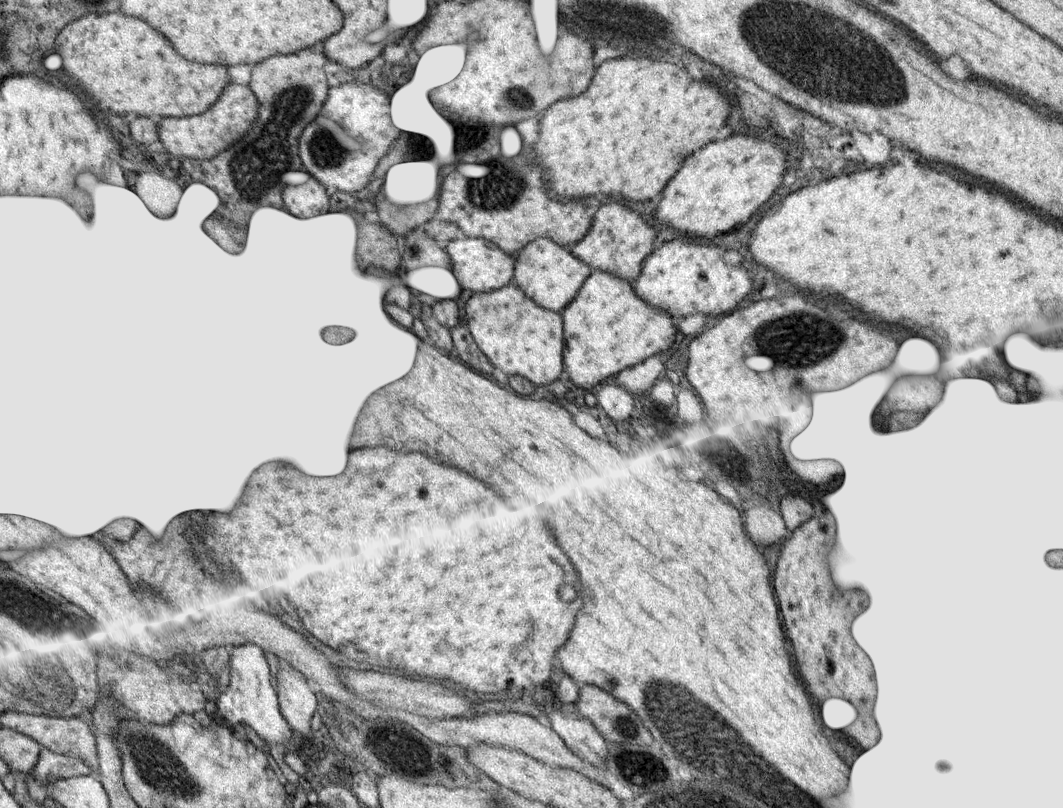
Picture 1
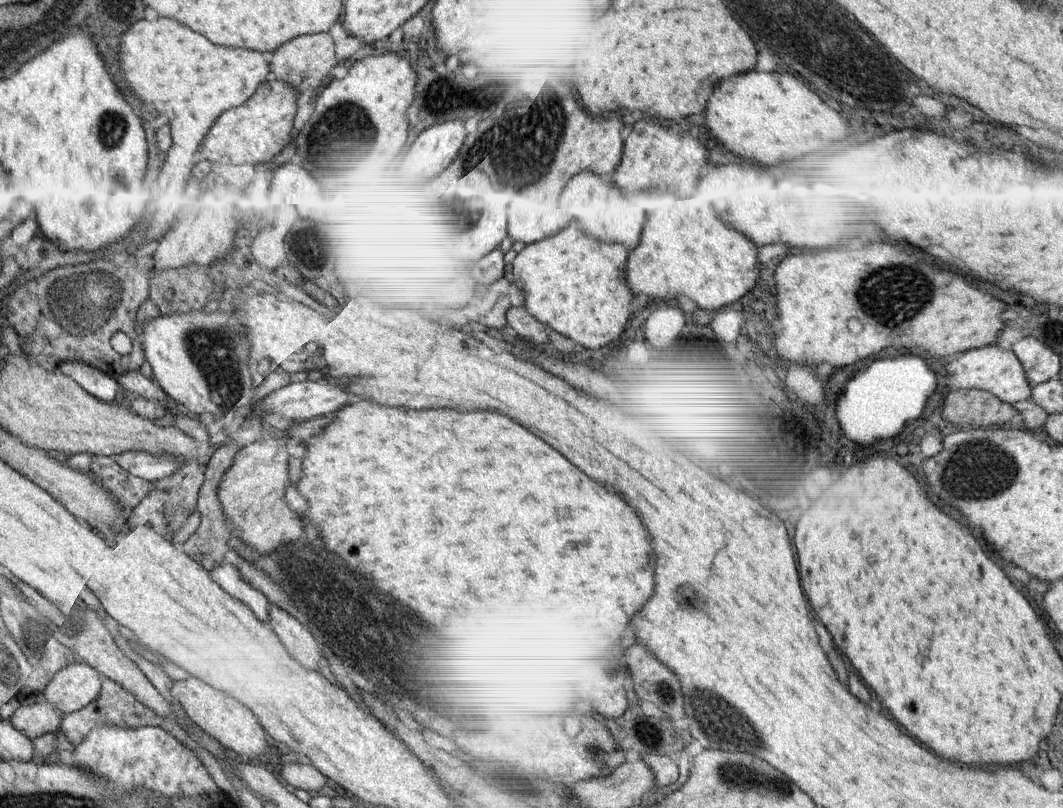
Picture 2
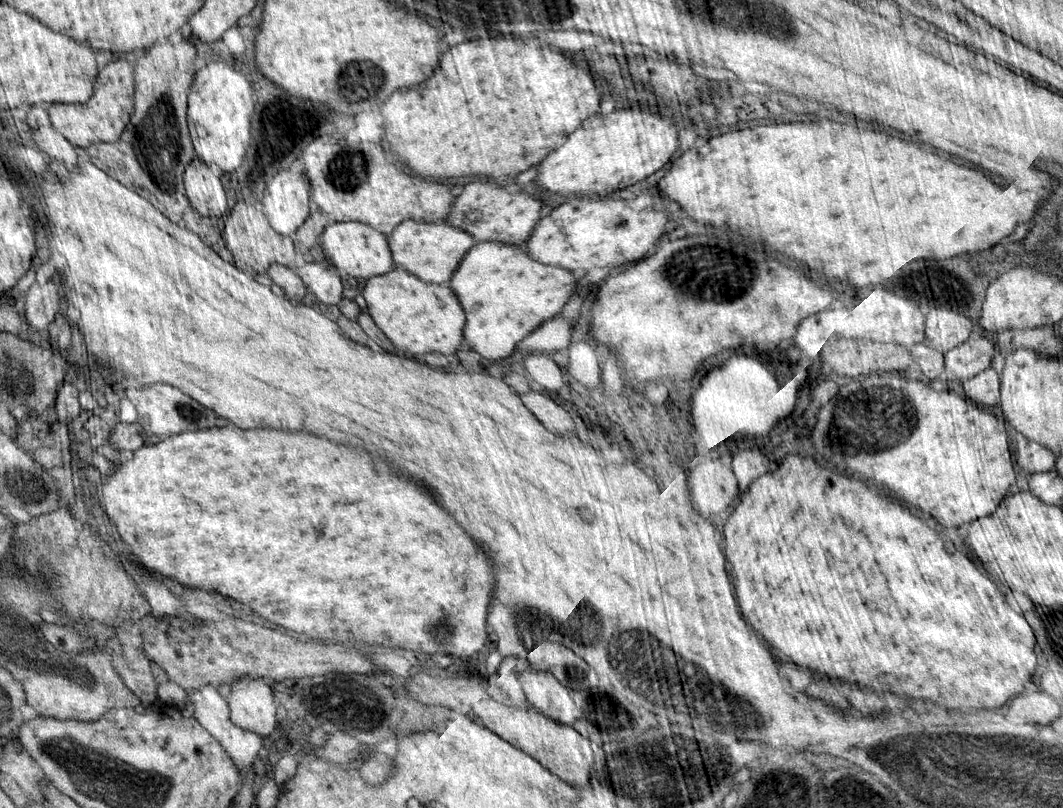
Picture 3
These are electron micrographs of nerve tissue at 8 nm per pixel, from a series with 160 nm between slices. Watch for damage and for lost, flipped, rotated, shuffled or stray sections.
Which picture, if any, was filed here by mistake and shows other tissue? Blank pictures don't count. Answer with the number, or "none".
none

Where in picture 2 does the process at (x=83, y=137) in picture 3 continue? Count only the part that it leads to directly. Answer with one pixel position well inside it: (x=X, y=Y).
(x=254, y=134)

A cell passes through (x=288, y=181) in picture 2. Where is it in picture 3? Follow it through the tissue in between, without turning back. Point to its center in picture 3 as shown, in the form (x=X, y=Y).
(x=207, y=196)

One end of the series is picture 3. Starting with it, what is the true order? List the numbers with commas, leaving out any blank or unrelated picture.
3, 1, 2

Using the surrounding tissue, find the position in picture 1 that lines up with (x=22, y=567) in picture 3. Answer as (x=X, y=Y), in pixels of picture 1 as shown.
(x=82, y=576)

